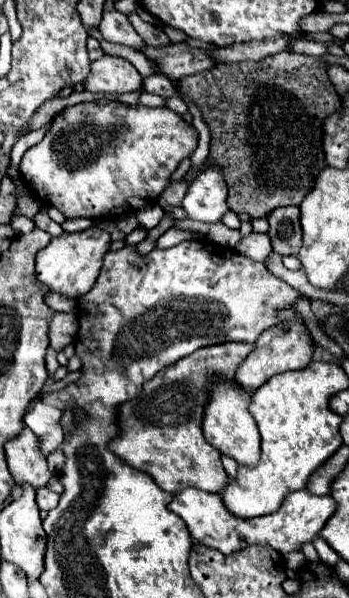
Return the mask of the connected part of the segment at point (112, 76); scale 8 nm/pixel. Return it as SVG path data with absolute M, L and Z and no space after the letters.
M104 55L92 63L90 77L84 85L94 93L134 93L142 91L142 77L130 61Z

